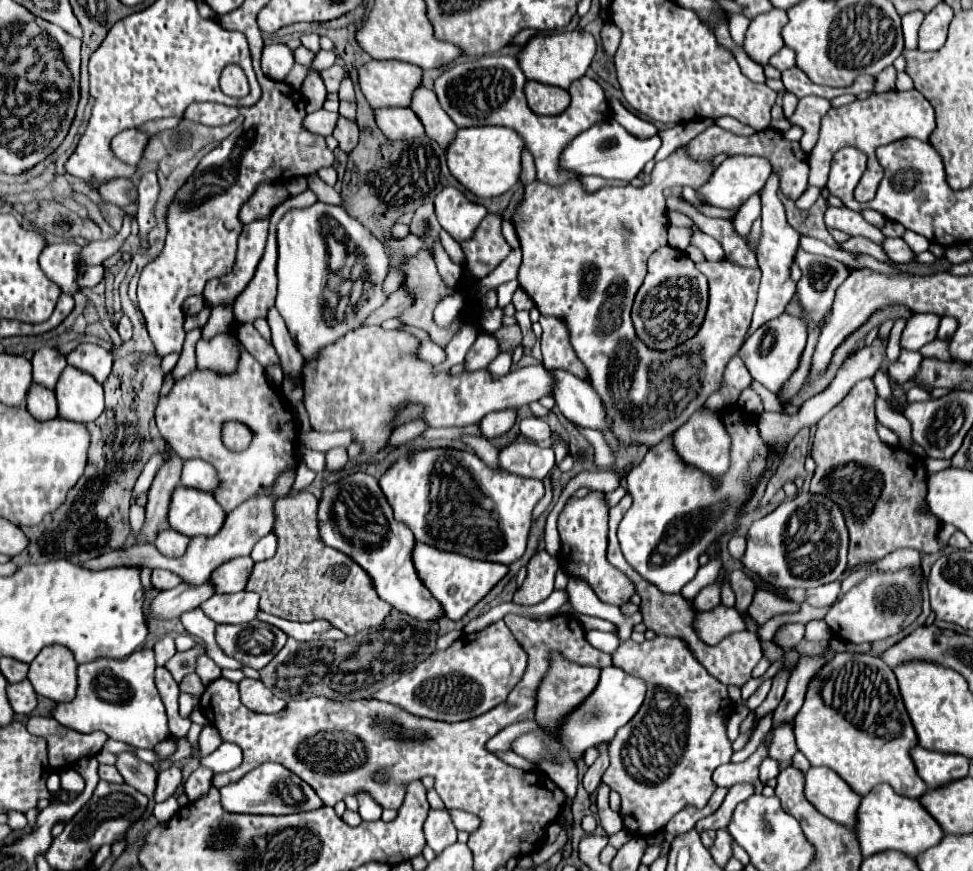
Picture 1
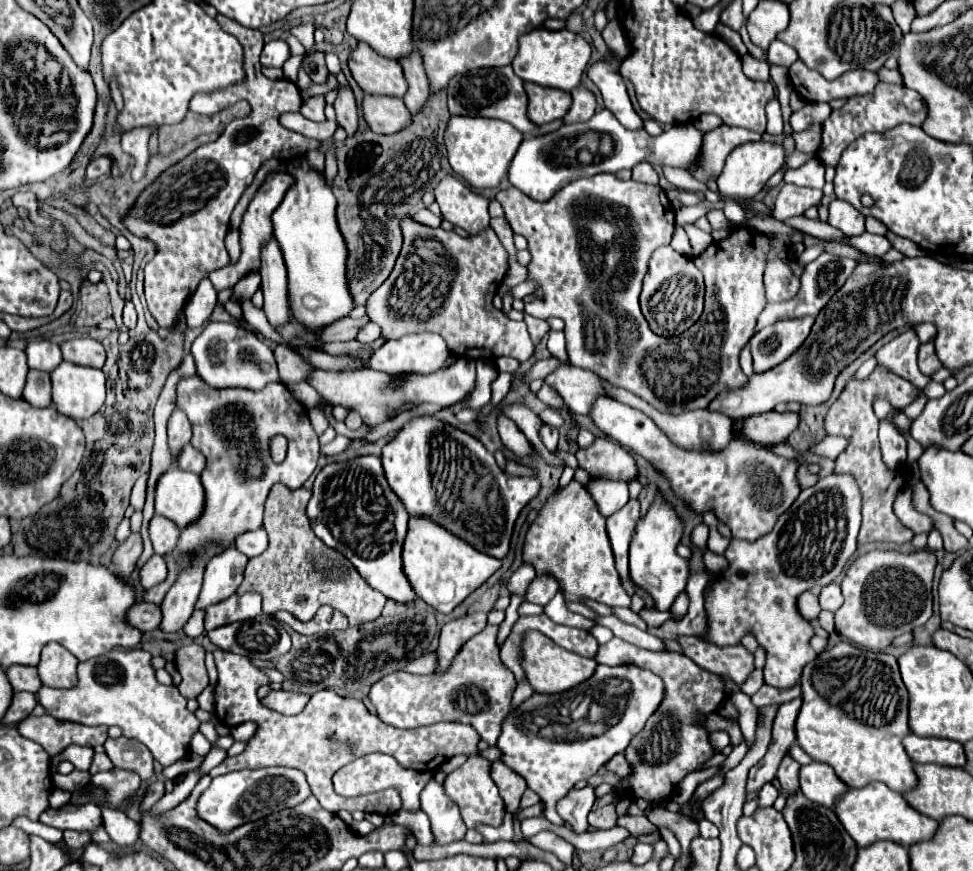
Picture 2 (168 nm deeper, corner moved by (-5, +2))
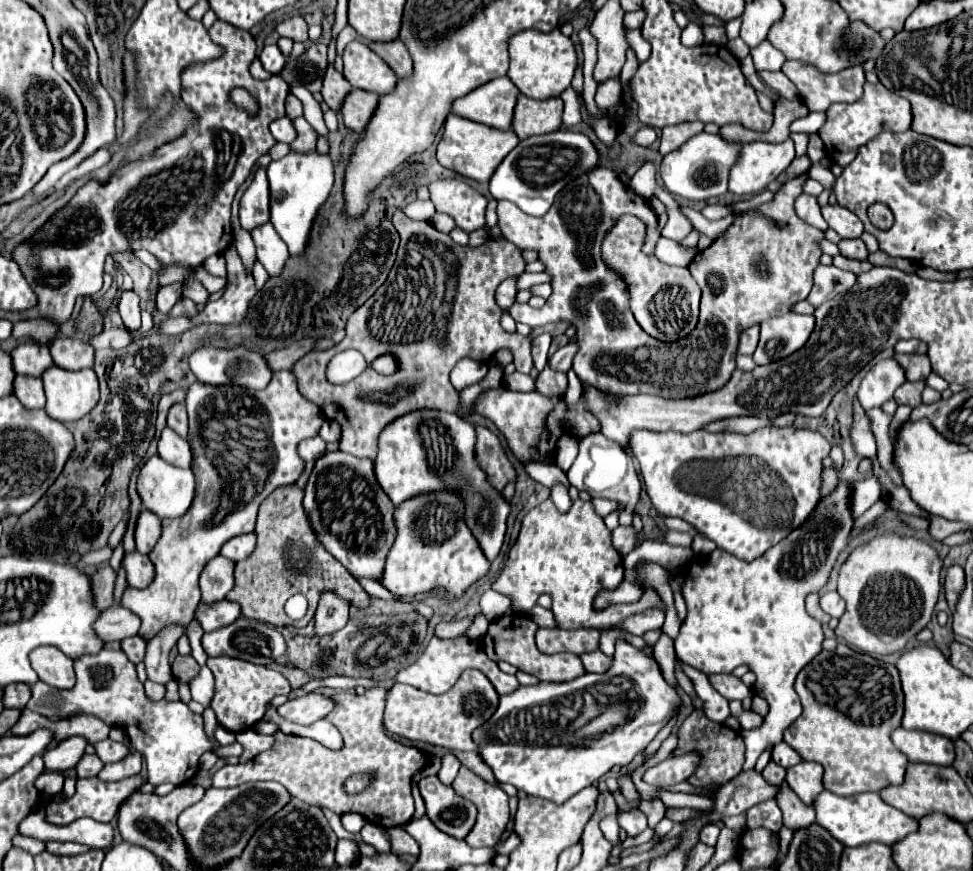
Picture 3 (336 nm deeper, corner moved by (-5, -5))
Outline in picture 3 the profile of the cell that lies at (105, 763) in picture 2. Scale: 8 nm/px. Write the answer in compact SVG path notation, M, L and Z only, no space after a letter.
M86 753L86 755L82 755L82 759L76 765L76 773L78 773L78 777L92 777L92 775L98 775L102 767L104 767L104 763L98 759L98 755Z

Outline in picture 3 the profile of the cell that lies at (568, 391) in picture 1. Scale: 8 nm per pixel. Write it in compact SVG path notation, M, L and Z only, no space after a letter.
M762 427L752 435L736 433L652 433L634 431L630 449L640 463L646 493L654 509L666 517L680 517L690 523L698 533L712 539L722 551L742 559L754 561L778 541L788 537L790 531L800 527L820 503L822 487L822 461L828 457L832 445L826 437L812 429L798 427Z

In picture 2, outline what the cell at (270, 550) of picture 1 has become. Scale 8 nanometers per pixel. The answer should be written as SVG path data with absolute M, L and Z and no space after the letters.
M264 528L252 530L252 532L244 532L236 538L236 548L246 554L248 558L260 556L260 552L264 552L268 548L268 534L264 532Z

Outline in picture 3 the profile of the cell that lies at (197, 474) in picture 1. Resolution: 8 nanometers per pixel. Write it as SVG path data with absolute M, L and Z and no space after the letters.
M168 425L164 427L164 431L160 435L158 455L176 467L190 467L190 463L192 463L192 453L190 453L188 441L184 437L176 435L176 431L172 431Z

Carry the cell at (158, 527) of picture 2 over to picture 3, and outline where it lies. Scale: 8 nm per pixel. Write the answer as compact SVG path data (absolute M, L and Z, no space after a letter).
M142 509L136 521L136 551L148 555L148 551L152 551L152 547L156 545L158 537L162 533L162 525L160 519L156 515L152 515L148 509Z

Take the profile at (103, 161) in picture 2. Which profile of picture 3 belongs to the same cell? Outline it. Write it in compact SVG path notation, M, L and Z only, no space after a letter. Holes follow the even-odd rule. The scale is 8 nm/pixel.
M216 21L212 29L208 29L208 33L210 39L224 49L224 55L216 61L212 59L208 63L192 63L192 67L186 67L182 75L182 101L190 111L196 113L196 121L174 141L164 143L154 153L116 169L106 185L96 181L88 181L86 185L82 185L76 195L62 209L58 209L32 237L12 249L12 259L18 263L28 285L34 289L38 305L34 309L18 313L4 311L4 319L10 319L12 323L36 317L46 317L58 323L68 321L78 297L92 297L100 291L104 261L108 255L146 249L162 261L158 271L161 275L170 263L196 267L210 255L222 253L228 243L232 243L230 203L238 187L250 175L256 159L268 153L268 149L276 143L268 125L270 121L284 115L284 99L290 89L282 77L258 81L250 75L248 67L256 57L256 43L248 31L238 29L226 21ZM234 87L246 87L256 97L256 101L260 103L260 113L256 117L248 117L244 111L230 105L228 93Z

